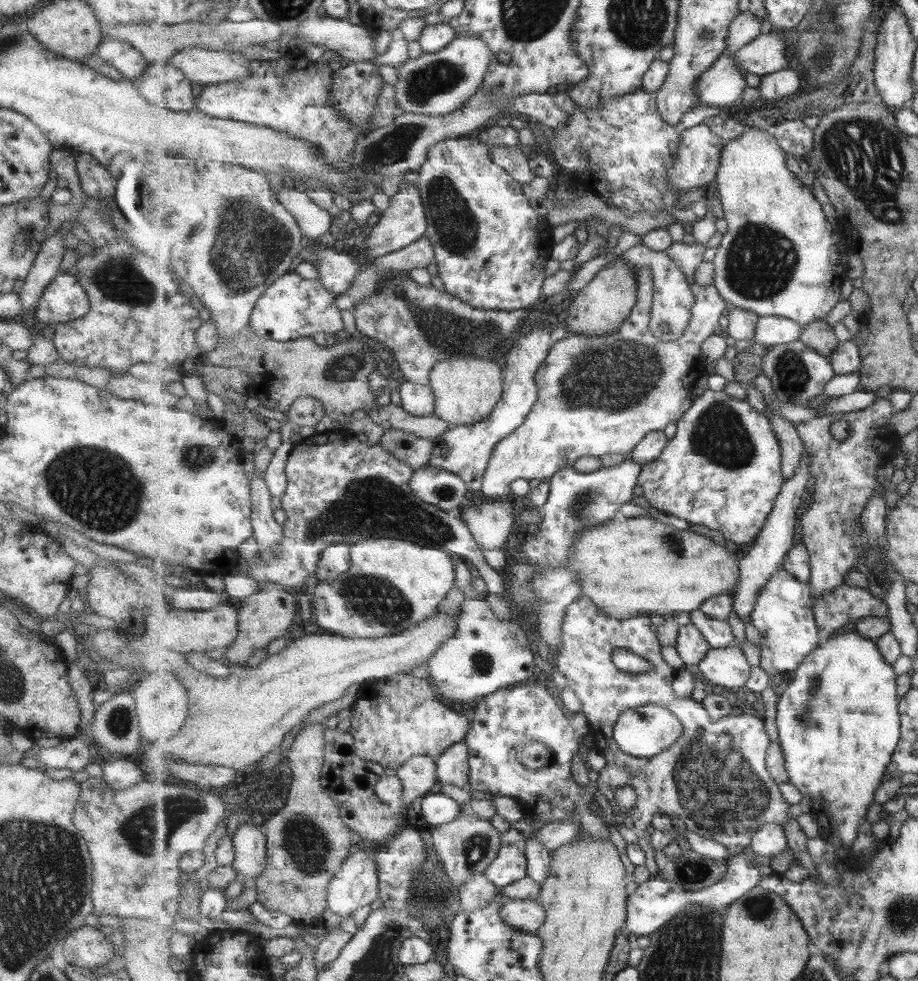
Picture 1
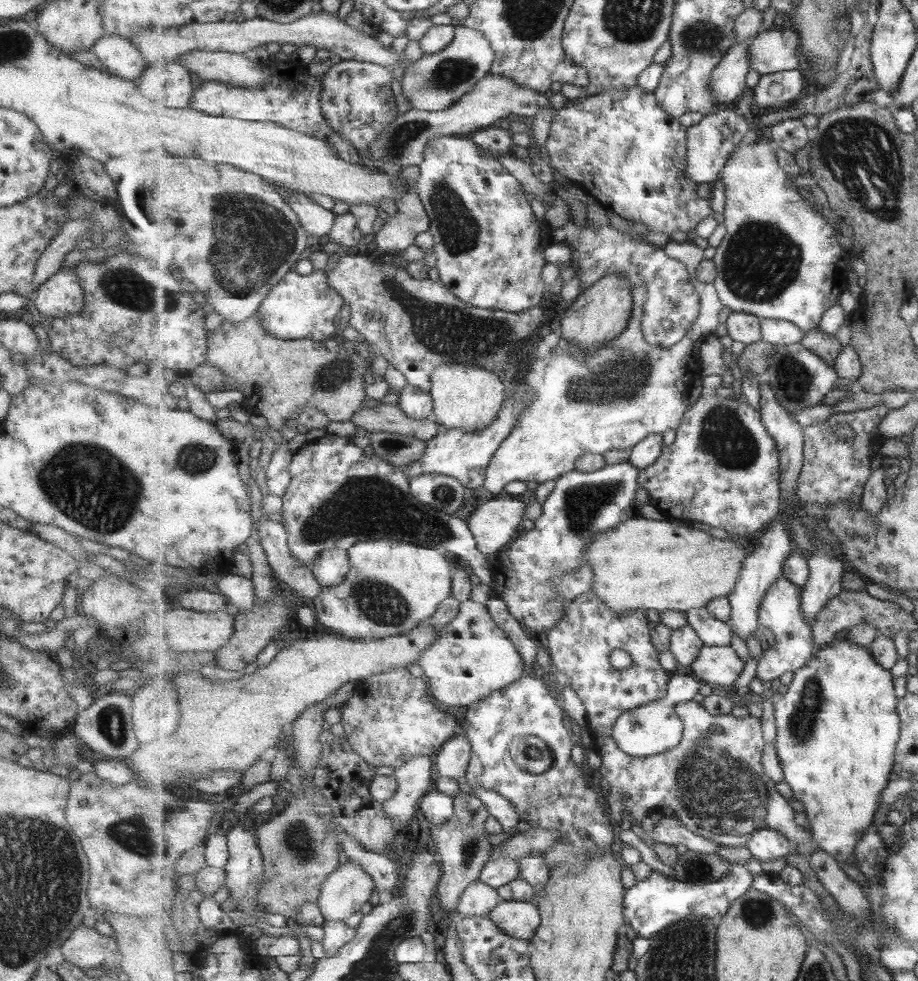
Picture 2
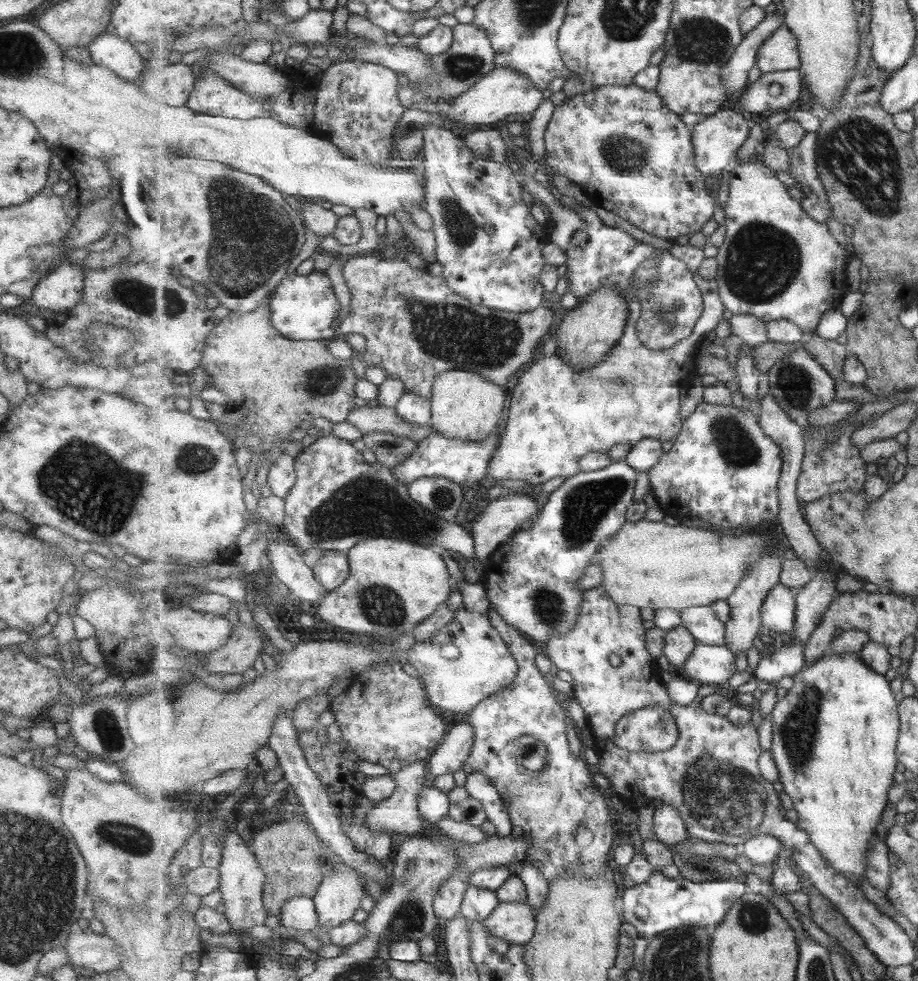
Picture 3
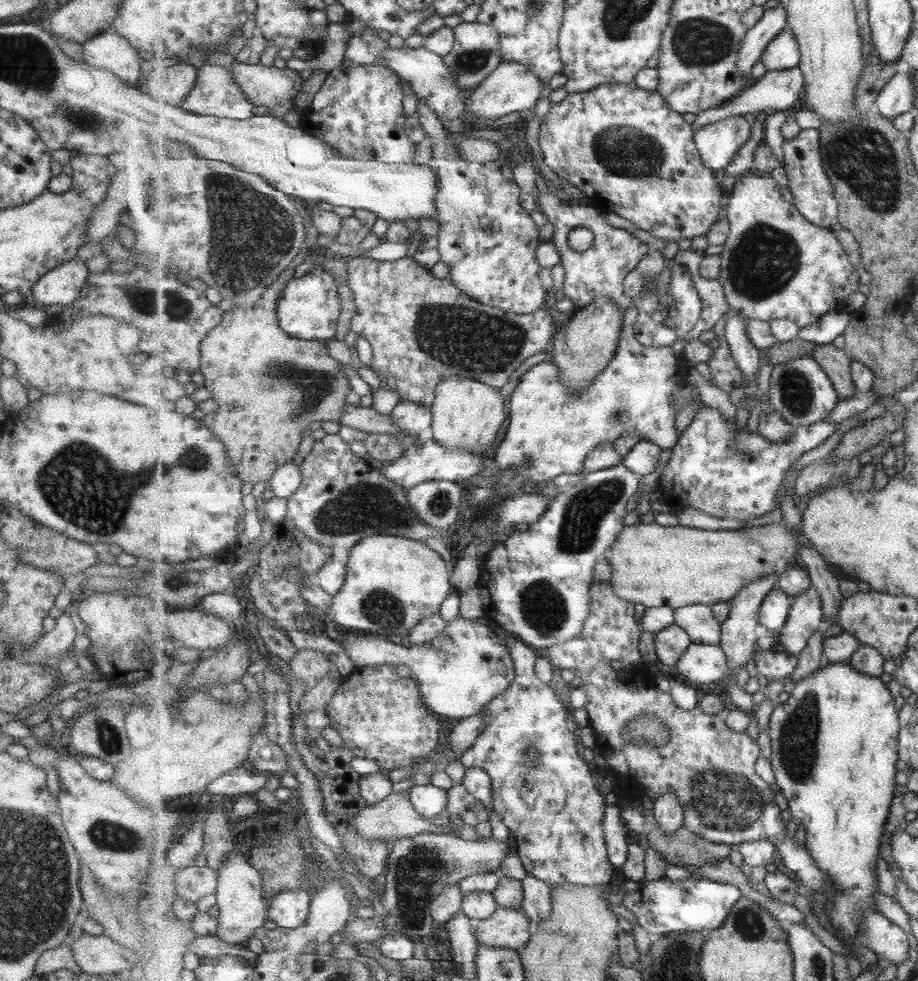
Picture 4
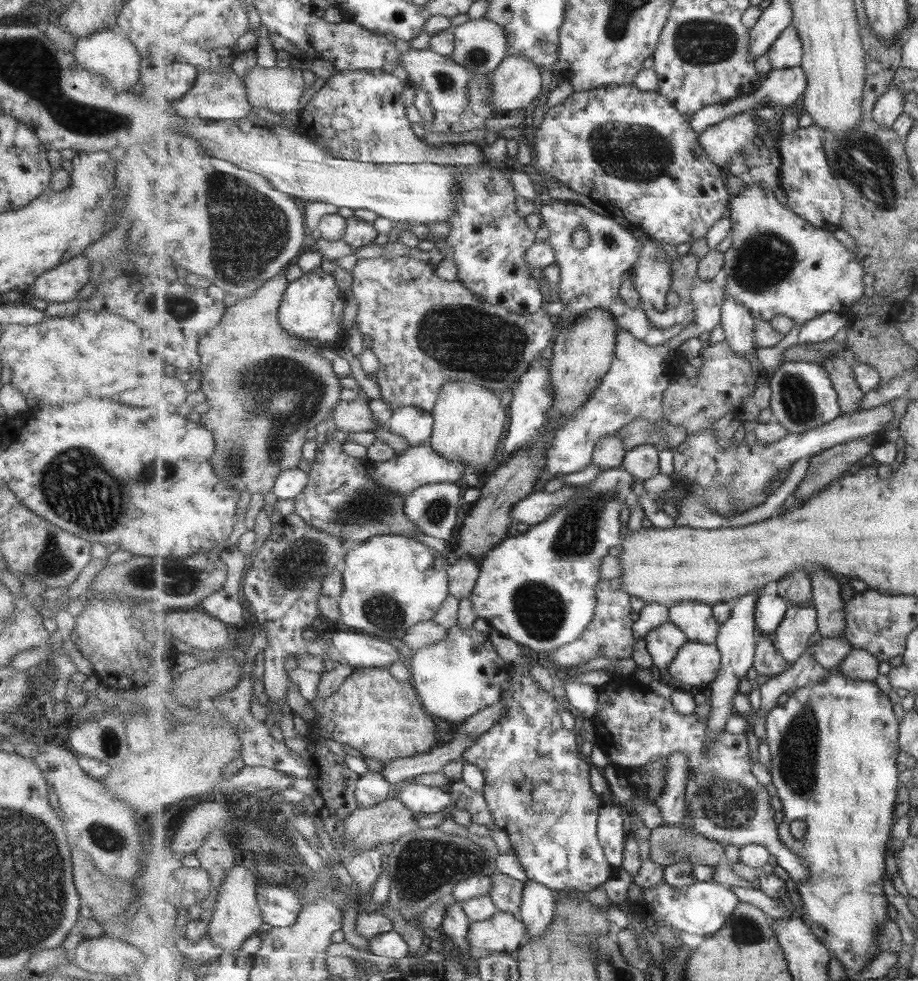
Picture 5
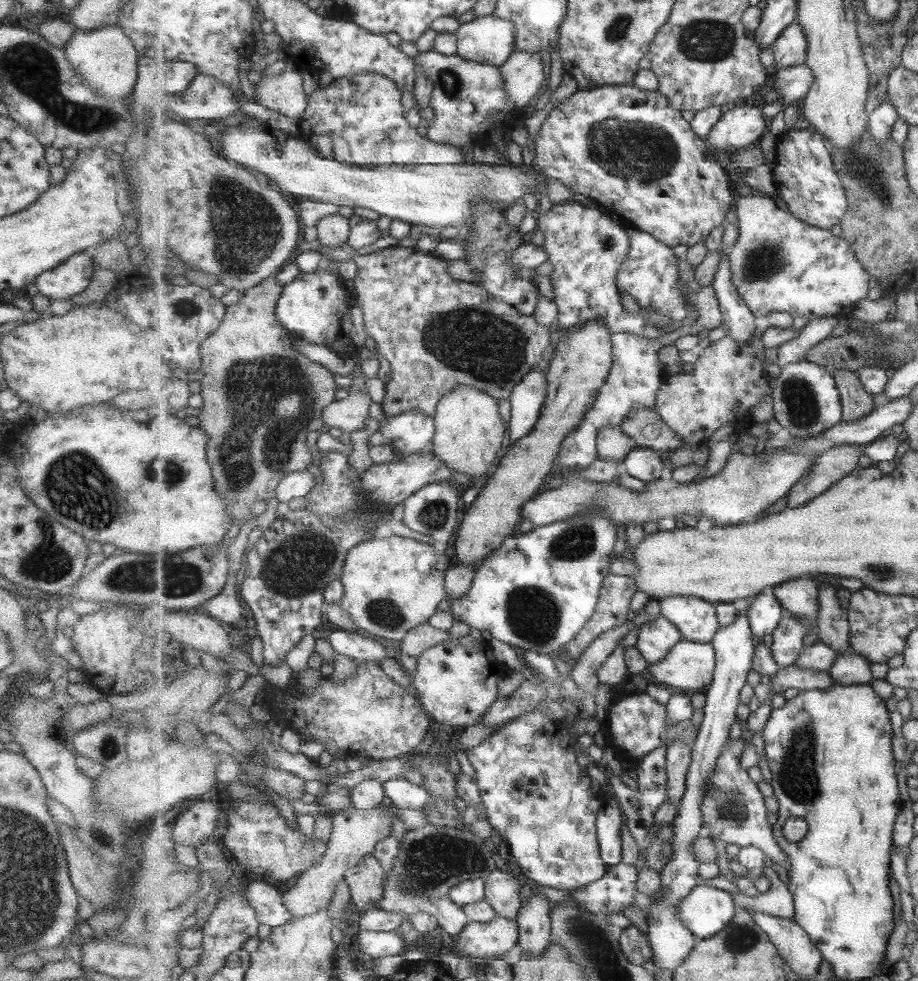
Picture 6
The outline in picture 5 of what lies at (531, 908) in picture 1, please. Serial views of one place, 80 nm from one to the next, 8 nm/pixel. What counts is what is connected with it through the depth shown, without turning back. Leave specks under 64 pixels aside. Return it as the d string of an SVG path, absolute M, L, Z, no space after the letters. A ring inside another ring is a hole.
M497 911L493 918L470 924L467 942L479 955L485 952L515 952L529 938L519 916Z

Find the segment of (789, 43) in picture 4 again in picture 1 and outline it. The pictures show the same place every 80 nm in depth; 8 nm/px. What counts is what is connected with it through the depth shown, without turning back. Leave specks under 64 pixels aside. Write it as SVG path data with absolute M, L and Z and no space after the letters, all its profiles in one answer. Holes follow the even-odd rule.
M772 30L760 34L753 42L738 50L738 61L745 72L759 77L789 68L787 66L787 36Z

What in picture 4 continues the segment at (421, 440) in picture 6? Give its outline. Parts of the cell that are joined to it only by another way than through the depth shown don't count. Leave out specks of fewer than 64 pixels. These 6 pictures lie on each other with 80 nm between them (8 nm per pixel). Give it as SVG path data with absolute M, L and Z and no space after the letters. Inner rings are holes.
M414 401L398 403L391 415L394 423L401 430L419 437L429 435L434 423L434 413L431 412L431 407Z

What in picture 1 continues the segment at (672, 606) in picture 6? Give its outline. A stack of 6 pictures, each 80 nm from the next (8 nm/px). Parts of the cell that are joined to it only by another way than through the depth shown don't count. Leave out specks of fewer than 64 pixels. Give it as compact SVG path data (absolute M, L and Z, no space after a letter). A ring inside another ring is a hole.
M700 609L690 613L692 624L699 628L711 648L728 648L735 644L735 633L729 622L716 620L705 615Z

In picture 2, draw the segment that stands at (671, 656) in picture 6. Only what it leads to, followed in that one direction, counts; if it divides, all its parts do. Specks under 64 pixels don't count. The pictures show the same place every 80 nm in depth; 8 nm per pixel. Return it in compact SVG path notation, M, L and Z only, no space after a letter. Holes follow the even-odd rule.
M704 646L690 668L703 683L719 684L724 689L731 689L745 668L745 662L733 648Z

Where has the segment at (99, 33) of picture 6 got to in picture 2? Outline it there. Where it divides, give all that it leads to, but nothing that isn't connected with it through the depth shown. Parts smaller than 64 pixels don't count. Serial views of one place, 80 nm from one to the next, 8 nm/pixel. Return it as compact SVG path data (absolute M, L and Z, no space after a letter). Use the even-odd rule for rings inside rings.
M117 35L100 36L91 48L101 66L119 78L132 81L147 66L137 47Z

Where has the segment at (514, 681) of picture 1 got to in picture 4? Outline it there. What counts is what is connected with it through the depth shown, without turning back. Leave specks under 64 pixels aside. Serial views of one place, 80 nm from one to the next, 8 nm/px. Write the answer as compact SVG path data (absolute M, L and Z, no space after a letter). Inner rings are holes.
M460 616L450 624L439 638L425 645L405 647L377 636L365 635L364 637L359 637L343 633L341 646L356 669L387 664L395 666L406 665L409 667L412 676L420 684L422 699L426 705L436 715L447 716L447 718L462 720L478 715L492 700L495 700L497 696L505 692L516 678L515 664L510 650L506 650L505 645L501 644L501 638L499 638L497 632L491 626L485 626L478 620L467 621L460 618Z

